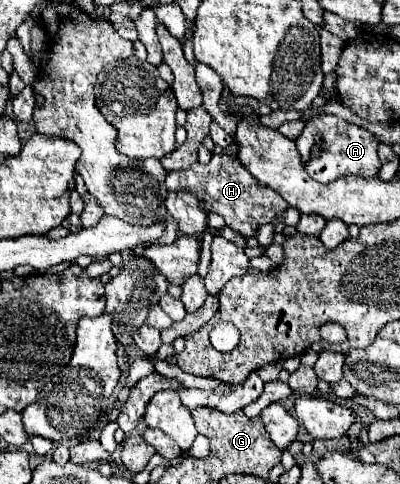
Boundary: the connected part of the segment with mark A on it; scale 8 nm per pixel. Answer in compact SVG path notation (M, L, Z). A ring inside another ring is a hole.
M320 113L312 121L306 123L302 135L296 139L296 147L306 161L306 171L312 179L320 183L334 183L342 175L356 175L356 177L376 177L380 171L380 159L378 159L378 139L352 123L346 123L334 115ZM318 135L322 135L322 149L318 149Z

